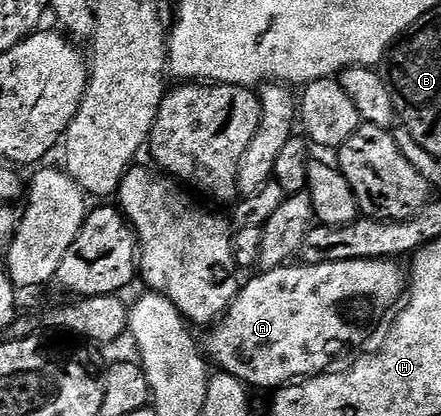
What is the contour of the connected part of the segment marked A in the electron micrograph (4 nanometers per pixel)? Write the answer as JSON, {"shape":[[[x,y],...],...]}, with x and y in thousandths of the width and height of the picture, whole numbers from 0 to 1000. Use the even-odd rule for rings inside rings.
{"shape":[[[891,623],[673,632],[587,651],[587,663],[571,666],[560,683],[556,675],[531,709],[519,740],[469,796],[478,798],[467,808],[463,846],[481,875],[485,863],[483,882],[526,899],[569,935],[628,938],[741,892],[755,877],[748,873],[782,841],[785,827],[800,822],[819,779],[834,776],[848,750],[866,750],[882,731],[905,728],[902,644]]]}

